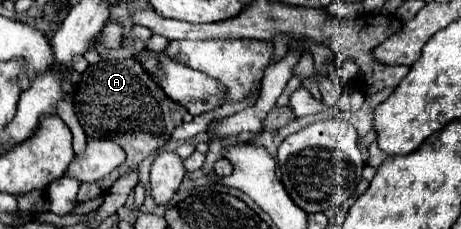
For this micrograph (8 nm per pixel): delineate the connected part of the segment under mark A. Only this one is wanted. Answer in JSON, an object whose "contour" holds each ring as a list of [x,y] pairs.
{"contour":[[[135,58],[101,60],[99,64],[89,66],[75,84],[73,108],[87,138],[111,140],[119,144],[127,154],[127,160],[119,168],[115,168],[111,176],[105,176],[103,180],[97,182],[81,184],[77,196],[79,204],[107,194],[107,190],[119,176],[137,168],[149,154],[163,148],[171,132],[175,130],[175,112],[177,112],[177,126],[183,122],[183,114],[187,112],[181,104],[165,96],[165,92],[151,80],[151,76],[141,68],[141,64]]]}

